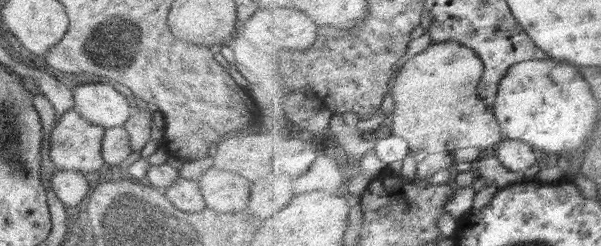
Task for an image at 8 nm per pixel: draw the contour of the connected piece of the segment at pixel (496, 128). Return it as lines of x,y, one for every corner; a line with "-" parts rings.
455,41
432,43
427,50
409,59
408,65
403,66
392,84
395,100
395,112
391,116
393,135
408,139
414,152
425,152
427,155
466,147
485,150
496,143
500,144
506,137
495,108
480,97
480,82
485,69
485,62
475,49

